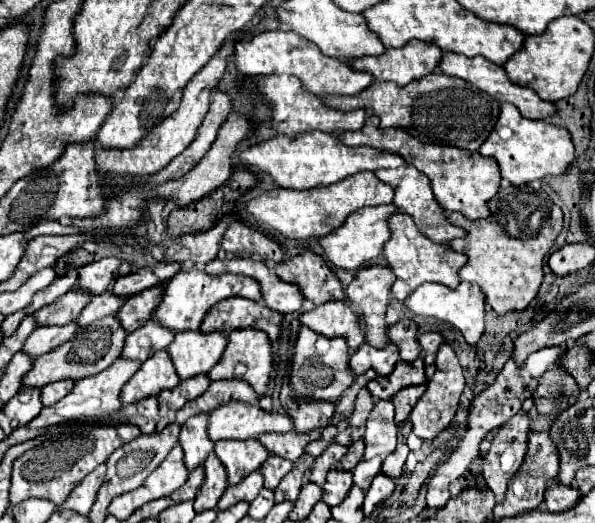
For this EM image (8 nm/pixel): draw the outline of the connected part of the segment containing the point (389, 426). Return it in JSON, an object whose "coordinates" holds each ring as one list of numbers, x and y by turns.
{"coordinates":[[377,401,367,419,367,429,363,435,365,459,371,459,375,455,387,457,393,453,397,445,397,431,399,427,393,421,393,403]]}

